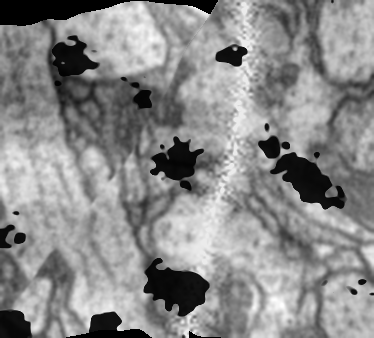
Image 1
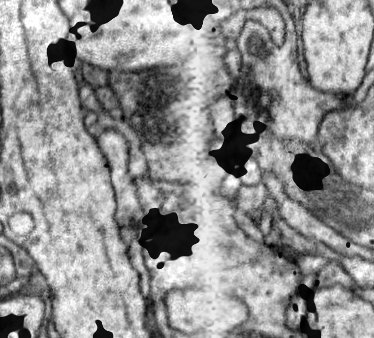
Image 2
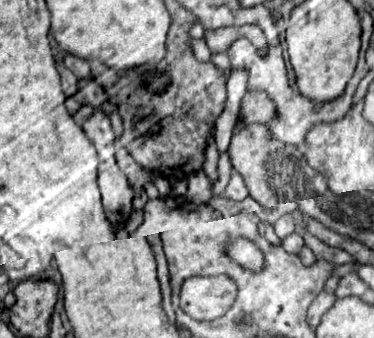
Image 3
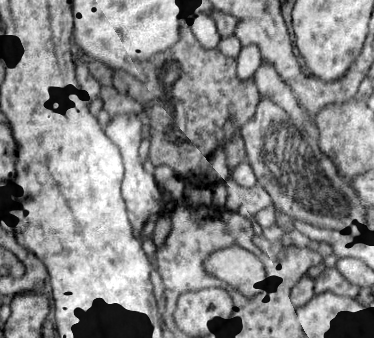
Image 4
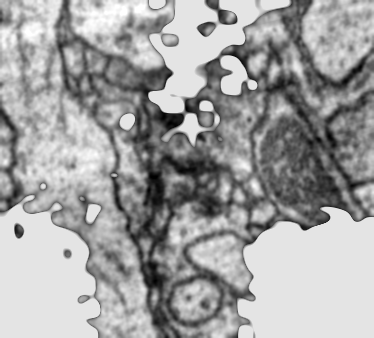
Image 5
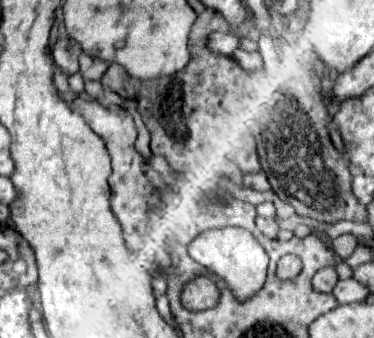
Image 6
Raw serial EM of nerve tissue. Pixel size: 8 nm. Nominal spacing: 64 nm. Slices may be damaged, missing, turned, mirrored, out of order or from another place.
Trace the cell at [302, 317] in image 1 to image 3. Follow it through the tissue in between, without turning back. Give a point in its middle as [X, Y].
[319, 307]

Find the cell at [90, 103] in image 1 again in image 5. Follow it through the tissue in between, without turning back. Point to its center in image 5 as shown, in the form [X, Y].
[110, 92]

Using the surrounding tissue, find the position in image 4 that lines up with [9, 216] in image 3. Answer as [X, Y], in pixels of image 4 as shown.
[32, 224]

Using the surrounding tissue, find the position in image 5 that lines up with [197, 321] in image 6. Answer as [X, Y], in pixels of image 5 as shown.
[192, 327]

